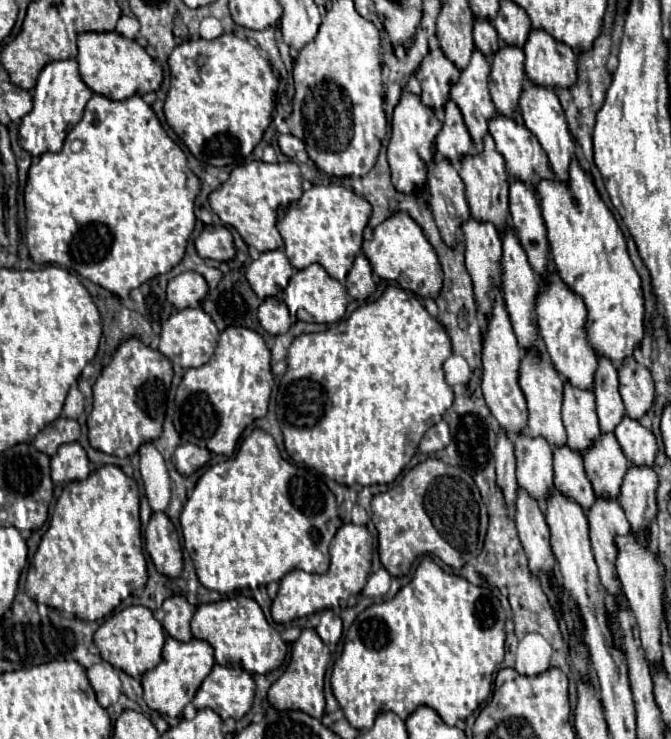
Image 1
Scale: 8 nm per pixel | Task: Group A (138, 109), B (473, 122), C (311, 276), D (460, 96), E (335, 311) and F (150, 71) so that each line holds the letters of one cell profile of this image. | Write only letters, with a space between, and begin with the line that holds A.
A
B D
C E
F

